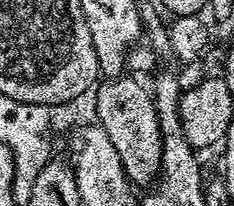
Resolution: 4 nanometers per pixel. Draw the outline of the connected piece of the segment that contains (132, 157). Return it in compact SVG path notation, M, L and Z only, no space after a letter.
M108 77L95 88L98 126L110 137L128 179L137 188L148 189L160 178L162 137L155 98L147 86L129 77Z

